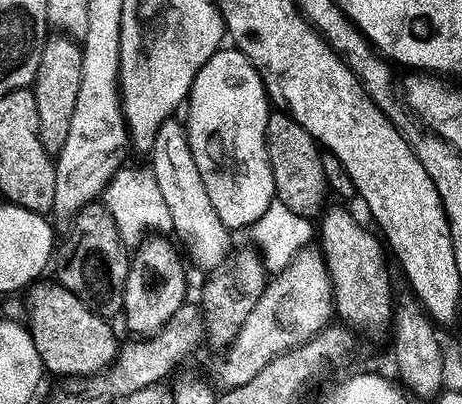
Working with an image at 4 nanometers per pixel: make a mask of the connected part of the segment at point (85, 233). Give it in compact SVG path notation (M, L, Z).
M94 201L72 216L72 223L69 236L62 243L60 240L55 251L56 282L71 289L71 293L75 293L75 297L79 297L79 301L86 303L97 315L120 316L131 255L125 252L126 244L121 240L111 213L104 203Z

